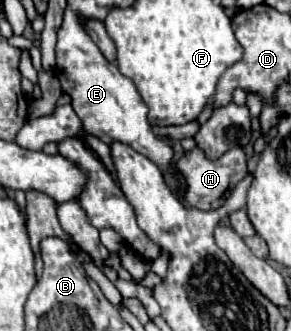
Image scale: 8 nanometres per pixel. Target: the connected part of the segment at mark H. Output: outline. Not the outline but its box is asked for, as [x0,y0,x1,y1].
[176,145,246,211]

